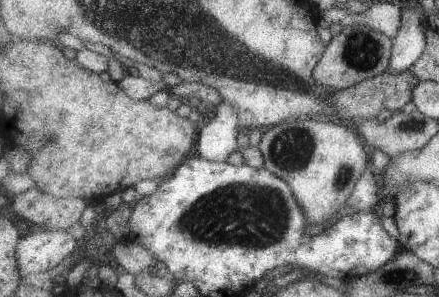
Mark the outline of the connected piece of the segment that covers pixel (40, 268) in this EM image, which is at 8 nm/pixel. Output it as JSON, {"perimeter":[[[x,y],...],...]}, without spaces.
{"perimeter":[[[48,230],[28,234],[18,248],[21,274],[47,272],[60,265],[81,245],[67,230]]]}

